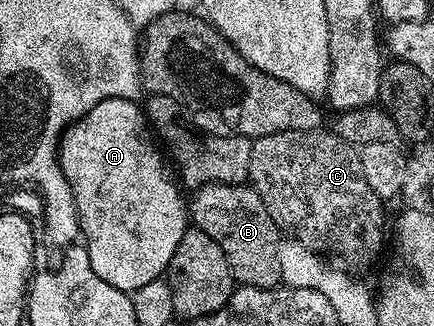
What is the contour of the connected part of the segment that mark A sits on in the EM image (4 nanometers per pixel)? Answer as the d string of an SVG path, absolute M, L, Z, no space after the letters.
M120 98L92 106L88 114L74 121L63 132L58 161L76 198L78 226L92 262L92 270L96 270L96 274L100 274L108 286L116 286L116 290L127 294L133 294L140 286L148 286L148 282L159 279L172 262L172 254L176 254L180 238L186 233L188 204L185 199L182 201L183 189L148 127L145 111L135 101Z

